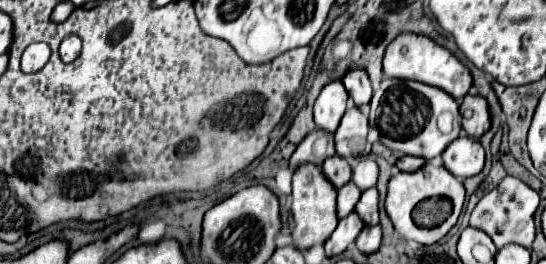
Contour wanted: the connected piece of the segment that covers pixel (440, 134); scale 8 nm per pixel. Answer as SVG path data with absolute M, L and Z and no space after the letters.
M384 78L372 94L370 108L376 110L376 122L384 146L402 154L420 156L424 160L440 156L446 146L460 136L462 130L458 102L450 98L450 94L446 94L444 90L414 80Z

